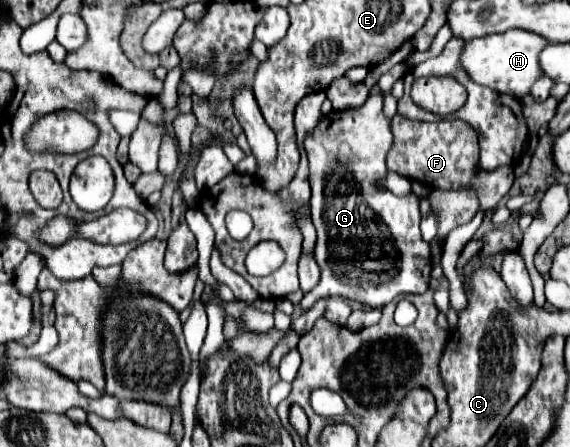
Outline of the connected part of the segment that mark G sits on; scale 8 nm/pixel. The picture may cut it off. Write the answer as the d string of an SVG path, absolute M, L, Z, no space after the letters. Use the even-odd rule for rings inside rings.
M369 95L365 105L347 111L333 111L323 115L317 127L305 135L305 151L309 159L309 183L311 183L311 219L317 229L315 261L321 269L321 279L313 291L309 291L299 309L309 309L317 299L323 297L347 297L361 301L371 307L381 307L393 301L397 295L413 293L421 295L429 289L431 273L431 245L423 241L419 231L421 211L417 197L395 197L389 189L381 187L387 175L387 153L393 145L393 133L389 119L383 113L383 97ZM369 251L379 251L379 261L361 259ZM355 261L357 269L347 269L347 263Z

